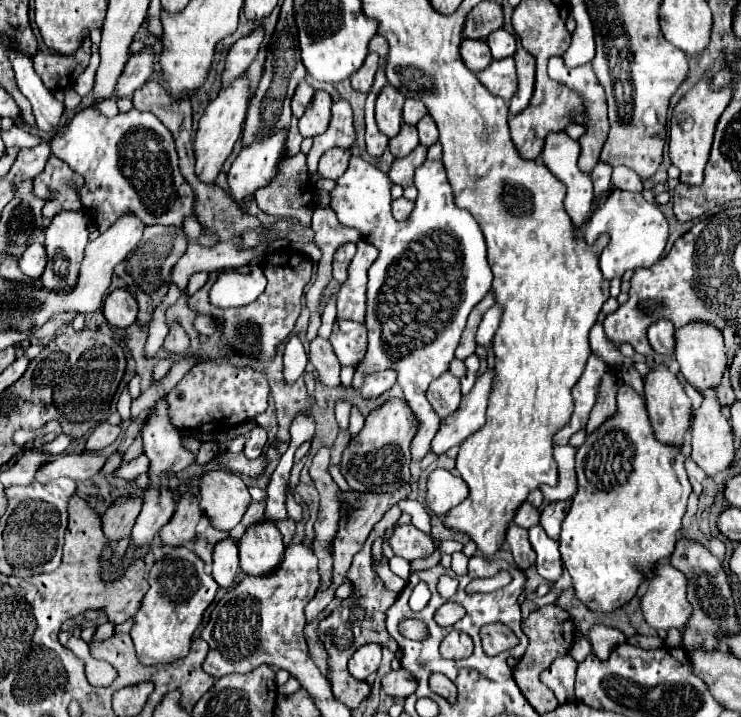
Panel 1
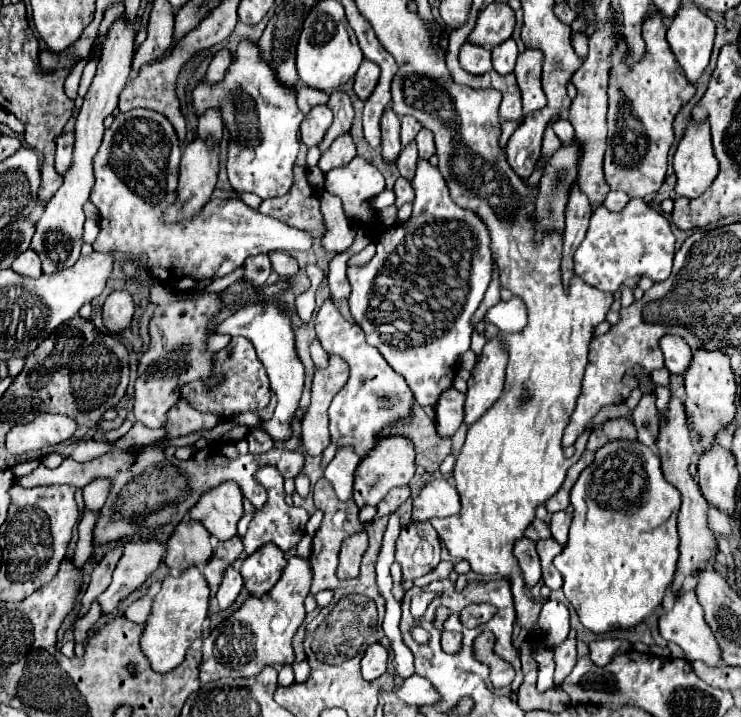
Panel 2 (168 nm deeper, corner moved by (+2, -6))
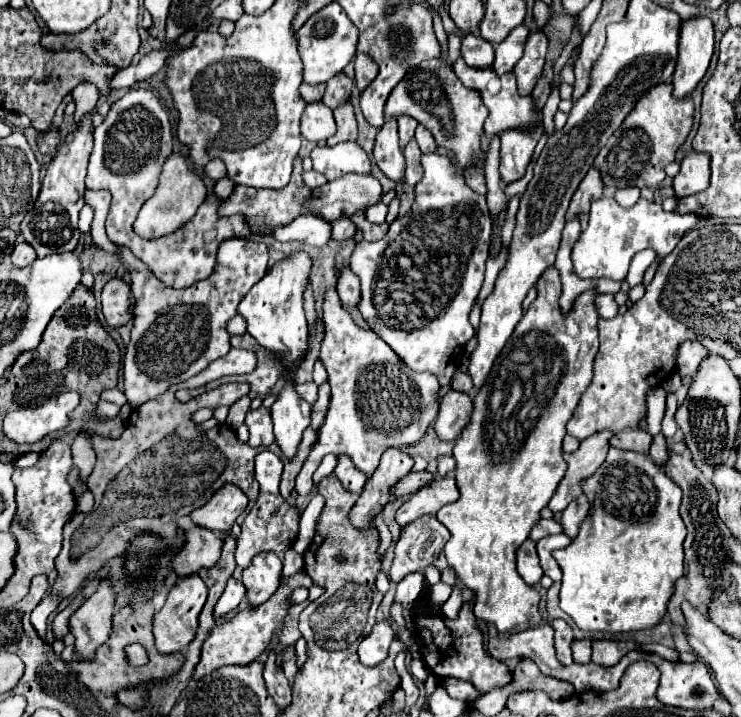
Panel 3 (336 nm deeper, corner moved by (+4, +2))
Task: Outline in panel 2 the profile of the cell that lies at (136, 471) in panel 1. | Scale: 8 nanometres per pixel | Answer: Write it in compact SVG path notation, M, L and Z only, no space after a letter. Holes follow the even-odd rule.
M95 480L83 488L83 500L87 510L101 510L105 504L105 498L109 494L107 480Z

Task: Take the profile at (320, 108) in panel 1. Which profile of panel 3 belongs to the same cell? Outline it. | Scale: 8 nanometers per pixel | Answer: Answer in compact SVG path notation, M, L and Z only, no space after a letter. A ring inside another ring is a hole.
M323 102L307 104L301 116L301 134L311 142L323 142L335 132L333 110Z

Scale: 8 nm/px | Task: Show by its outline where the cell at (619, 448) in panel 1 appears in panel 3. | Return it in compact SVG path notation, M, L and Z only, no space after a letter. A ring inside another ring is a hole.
M609 448L607 460L605 464L601 464L597 468L595 474L591 474L589 478L585 478L581 482L583 494L587 496L591 508L589 508L589 516L581 522L579 526L579 534L573 538L573 542L563 548L563 550L555 550L553 558L557 560L559 568L563 570L563 584L561 584L561 594L559 594L559 606L563 612L567 612L575 624L581 630L589 630L589 632L633 632L633 630L643 630L643 628L653 628L667 612L667 600L673 594L673 586L675 580L683 574L683 540L687 536L685 524L679 516L679 506L681 506L681 488L653 462L653 458L649 454L641 454L641 452L631 452L631 450L621 450L621 448Z

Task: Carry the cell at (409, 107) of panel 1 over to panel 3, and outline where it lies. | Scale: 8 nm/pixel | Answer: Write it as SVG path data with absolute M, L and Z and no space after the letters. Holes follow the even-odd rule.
M397 116L397 122L399 122L399 144L403 148L413 138L415 128L417 128L417 120L411 116Z

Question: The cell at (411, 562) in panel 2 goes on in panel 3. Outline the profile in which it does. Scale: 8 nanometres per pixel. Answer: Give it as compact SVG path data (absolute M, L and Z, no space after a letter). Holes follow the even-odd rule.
M421 516L401 528L401 538L395 544L395 560L389 570L389 578L399 582L405 574L421 572L437 560L449 530L435 516Z

